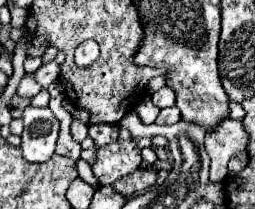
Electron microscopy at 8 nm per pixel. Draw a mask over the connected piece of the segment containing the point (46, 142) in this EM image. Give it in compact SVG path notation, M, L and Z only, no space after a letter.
M28 106L22 114L24 132L22 132L22 156L26 162L46 162L54 156L58 140L58 120L50 108Z

